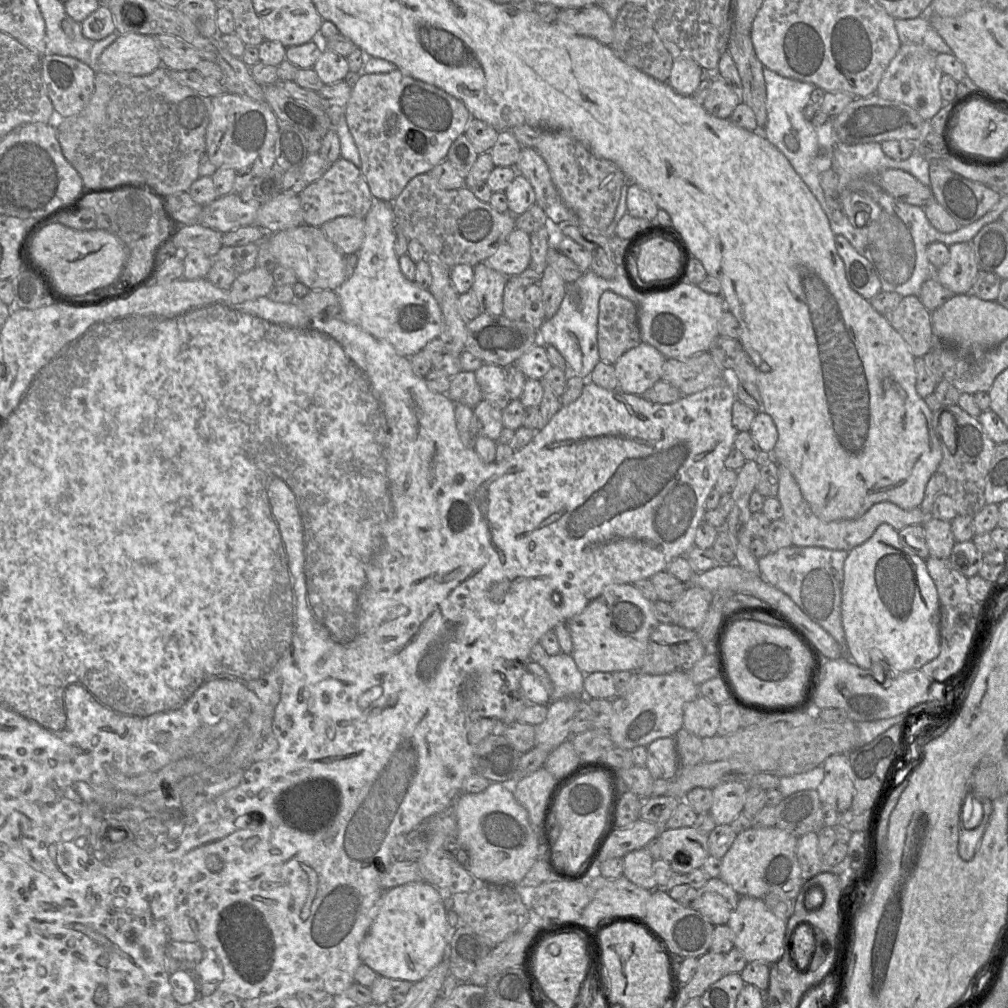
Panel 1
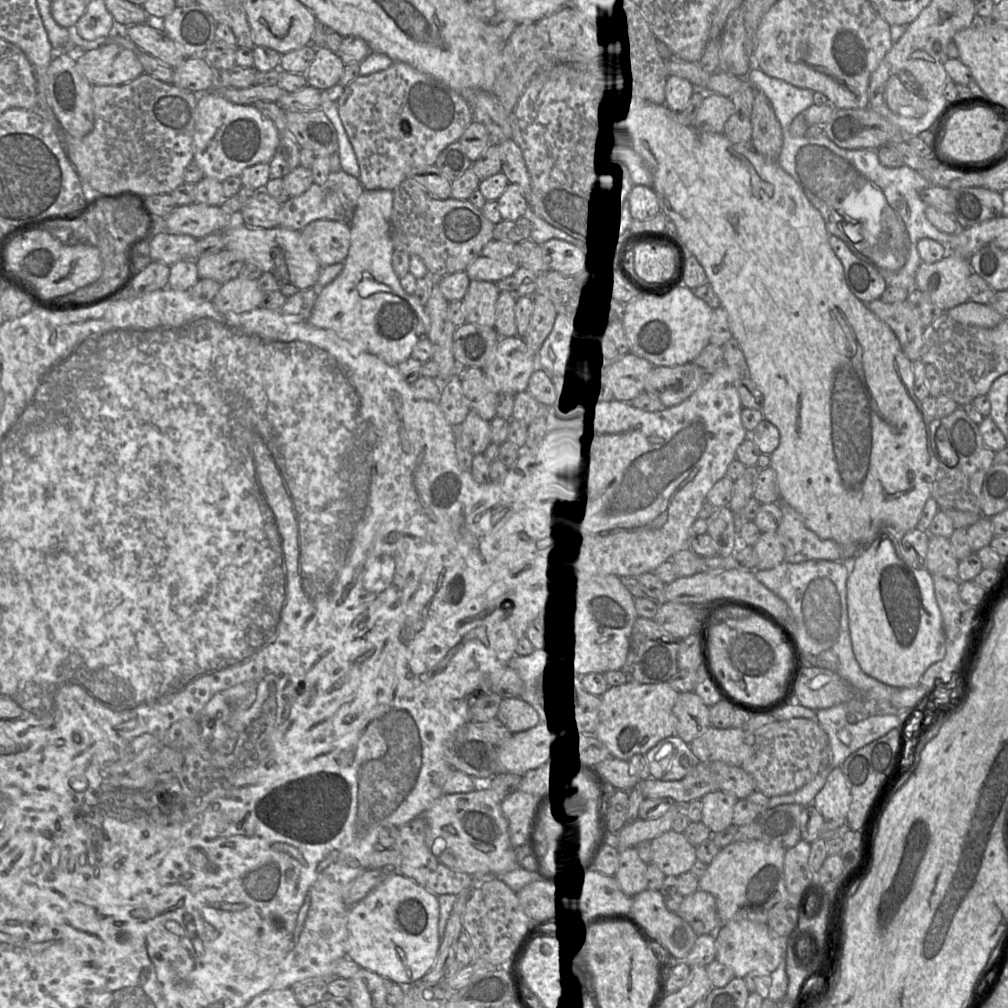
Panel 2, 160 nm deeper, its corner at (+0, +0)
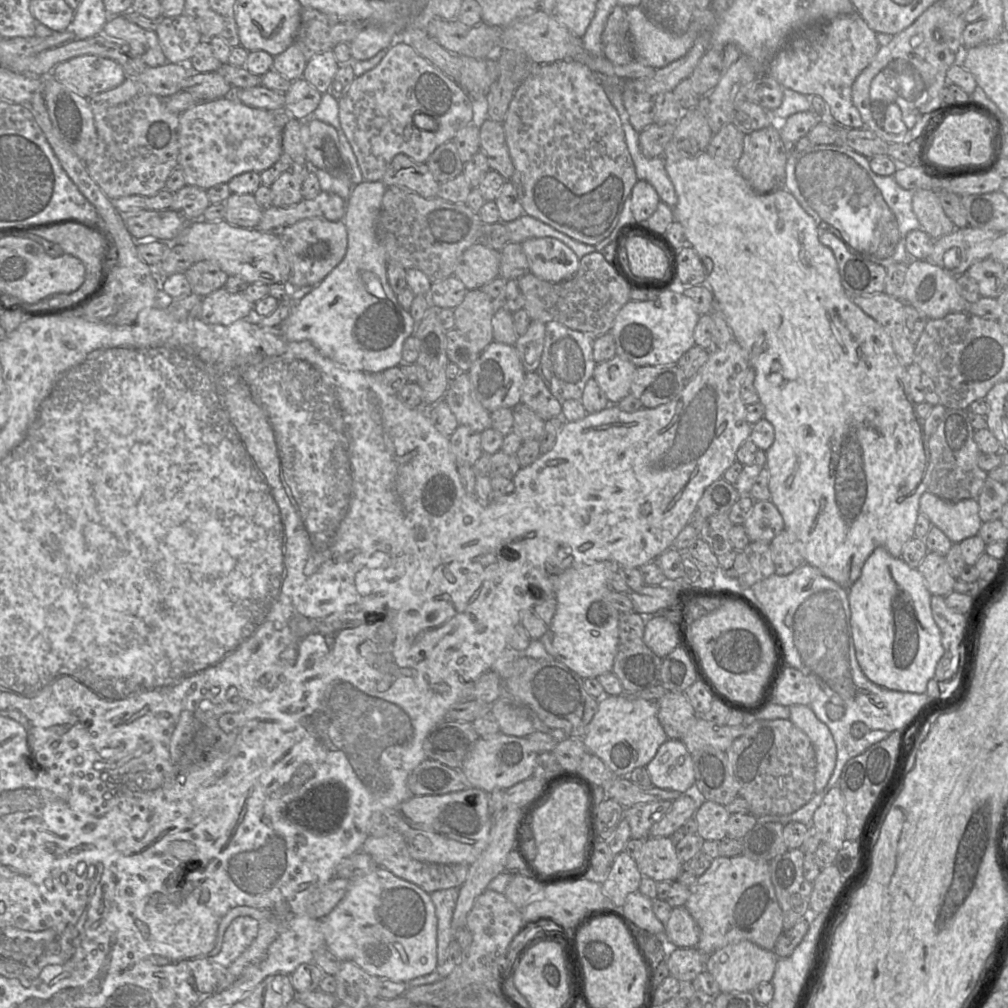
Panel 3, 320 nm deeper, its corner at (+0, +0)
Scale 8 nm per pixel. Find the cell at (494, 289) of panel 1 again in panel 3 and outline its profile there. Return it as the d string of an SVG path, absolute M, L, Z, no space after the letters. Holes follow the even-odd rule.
M482 289L468 290L454 309L455 325L476 353L481 353L492 341L492 317L496 311L493 298Z

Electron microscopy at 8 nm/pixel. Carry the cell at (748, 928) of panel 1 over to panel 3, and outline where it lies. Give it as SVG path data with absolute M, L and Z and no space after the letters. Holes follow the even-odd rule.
M742 940L706 956L705 970L714 977L720 992L751 992L761 983L771 982L777 959L773 950L766 950L751 941Z

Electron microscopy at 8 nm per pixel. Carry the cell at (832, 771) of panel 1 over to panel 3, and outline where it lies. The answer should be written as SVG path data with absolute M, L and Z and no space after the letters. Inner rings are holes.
M834 786L815 810L812 824L823 843L835 851L842 848L847 828L844 796L838 786Z

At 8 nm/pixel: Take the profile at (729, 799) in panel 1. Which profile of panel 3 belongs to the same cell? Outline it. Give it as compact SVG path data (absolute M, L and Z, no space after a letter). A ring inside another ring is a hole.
M703 801L694 813L698 825L697 834L704 840L720 841L727 835L726 823L729 816L725 806Z

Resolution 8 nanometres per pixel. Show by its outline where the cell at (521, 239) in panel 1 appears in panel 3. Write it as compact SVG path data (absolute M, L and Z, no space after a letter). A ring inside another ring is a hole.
M475 243L460 257L453 275L459 278L467 290L480 289L499 277L500 251Z

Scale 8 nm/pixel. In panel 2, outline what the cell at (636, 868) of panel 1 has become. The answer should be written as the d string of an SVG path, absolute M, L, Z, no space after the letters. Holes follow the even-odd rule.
M634 847L619 850L619 867L615 878L620 889L628 896L647 889L645 864L639 857Z

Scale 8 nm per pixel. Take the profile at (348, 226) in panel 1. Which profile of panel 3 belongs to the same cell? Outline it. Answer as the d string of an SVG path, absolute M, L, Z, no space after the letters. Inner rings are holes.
M306 218L285 228L278 236L290 264L286 283L290 289L317 285L342 261L347 252L348 236L343 220Z

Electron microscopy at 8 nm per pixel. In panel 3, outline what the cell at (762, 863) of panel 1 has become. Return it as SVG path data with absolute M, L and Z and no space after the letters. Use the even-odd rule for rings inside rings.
M745 855L717 857L709 868L689 886L690 896L685 907L699 927L697 948L708 956L729 944L748 940L766 950L773 950L779 935L783 932L783 914L776 899L771 881L769 861L754 860Z

